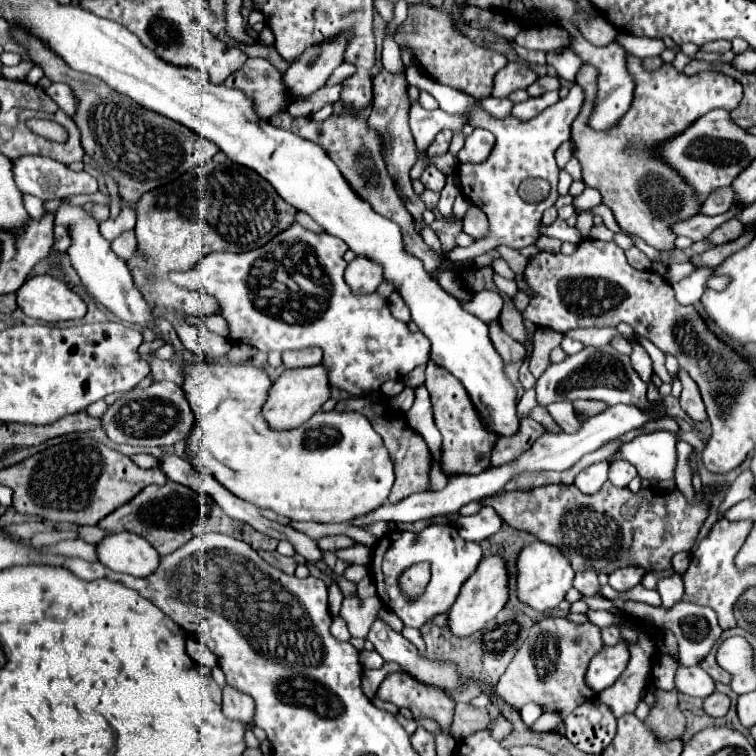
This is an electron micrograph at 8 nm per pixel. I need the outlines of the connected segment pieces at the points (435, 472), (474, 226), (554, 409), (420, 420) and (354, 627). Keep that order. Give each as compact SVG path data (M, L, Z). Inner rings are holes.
M436 462L432 464L430 484L432 484L432 490L440 490L440 488L444 488L444 484L446 484L446 474L440 470L440 466L438 466Z
M472 206L464 214L462 222L464 222L464 232L474 236L474 238L482 238L488 232L488 220L486 220L484 212L480 208L476 208L476 206Z
M556 402L556 404L548 404L546 408L550 412L550 416L558 422L558 426L564 430L564 432L576 432L580 428L580 422L576 420L574 416L574 408L572 408L572 402Z
M426 386L416 388L416 402L414 406L406 412L408 416L408 424L410 428L414 428L416 432L422 434L422 438L426 440L432 458L440 464L440 430L434 424L432 418L432 408L430 408L430 394L426 390Z
M372 596L372 598L366 598L366 600L344 598L340 616L346 620L348 630L350 630L352 636L366 638L380 608L382 608L382 600L378 596Z

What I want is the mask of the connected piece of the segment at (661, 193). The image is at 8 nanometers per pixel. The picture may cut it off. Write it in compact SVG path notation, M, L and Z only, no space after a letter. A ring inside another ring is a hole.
M626 54L626 64L636 80L636 98L632 100L632 108L624 114L624 120L620 120L616 128L604 132L596 132L588 124L597 95L598 72L584 64L576 74L576 82L584 88L586 100L572 124L574 156L580 162L584 184L600 190L602 202L612 208L622 230L640 236L656 250L674 250L676 238L672 236L672 224L696 216L700 212L700 200L696 200L696 192L688 190L684 180L680 180L680 174L674 168L668 168L660 156L658 160L648 158L664 144L664 140L672 140L672 136L684 132L684 128L692 126L692 122L706 112L714 108L734 110L742 100L742 84L718 70L686 76L672 64L662 64L658 70L646 72L640 58L632 54Z

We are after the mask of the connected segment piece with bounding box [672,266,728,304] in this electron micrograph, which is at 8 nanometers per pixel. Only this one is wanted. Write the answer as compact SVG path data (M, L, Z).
M696 266L694 272L690 276L686 276L684 280L680 280L678 284L674 284L674 292L676 292L676 300L680 304L698 304L704 290L724 290L728 284L728 276L720 276L714 272L714 268L706 268L706 266Z

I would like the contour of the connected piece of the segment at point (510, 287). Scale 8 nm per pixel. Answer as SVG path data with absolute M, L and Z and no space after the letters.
M494 276L496 278L496 286L498 286L498 290L500 292L504 292L506 296L510 296L510 298L514 298L516 294L518 294L518 288L516 288L516 282L514 280L506 280L506 278L502 278L502 276Z

